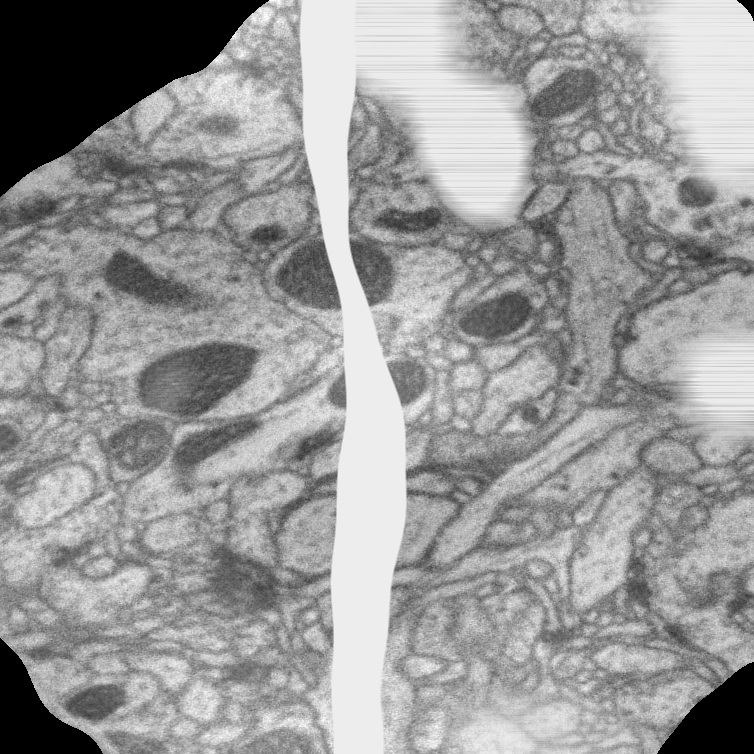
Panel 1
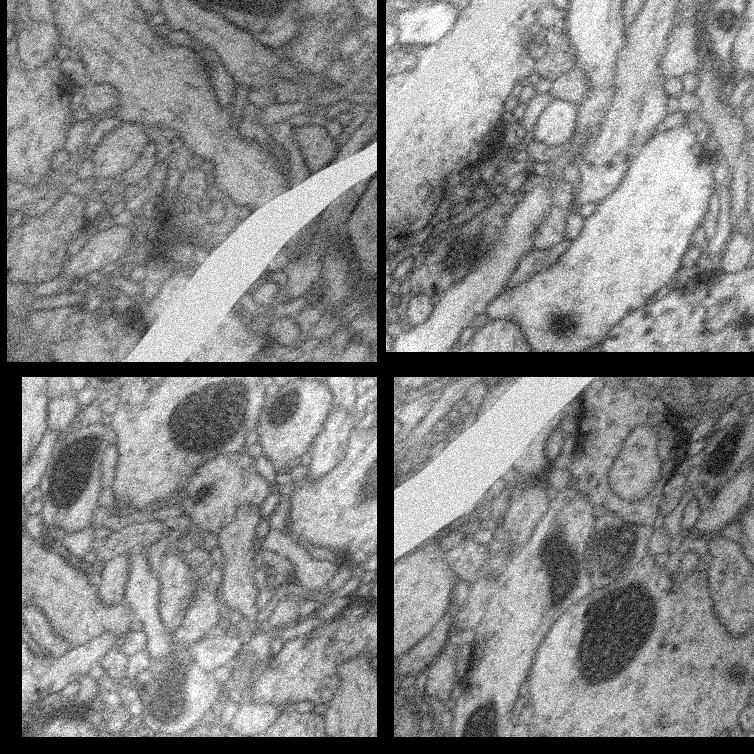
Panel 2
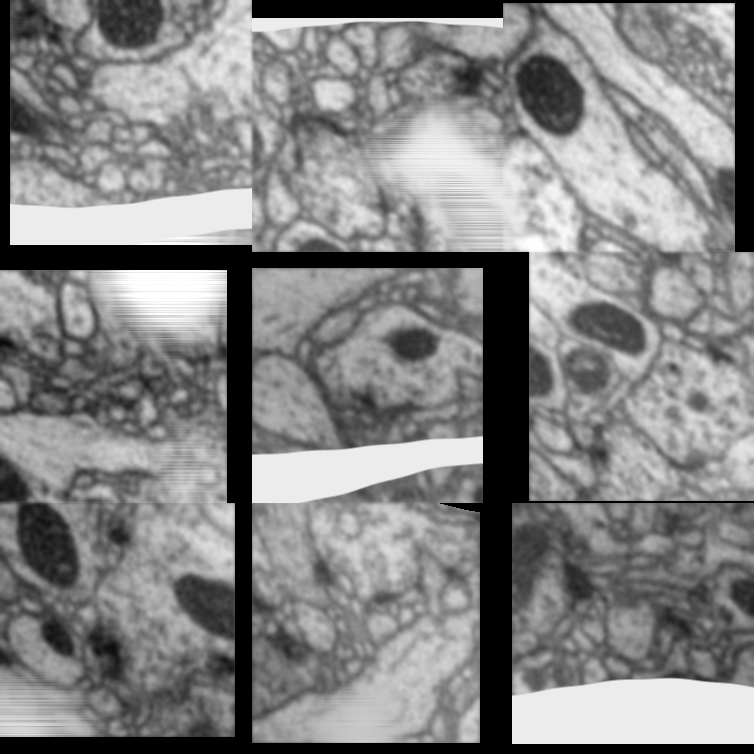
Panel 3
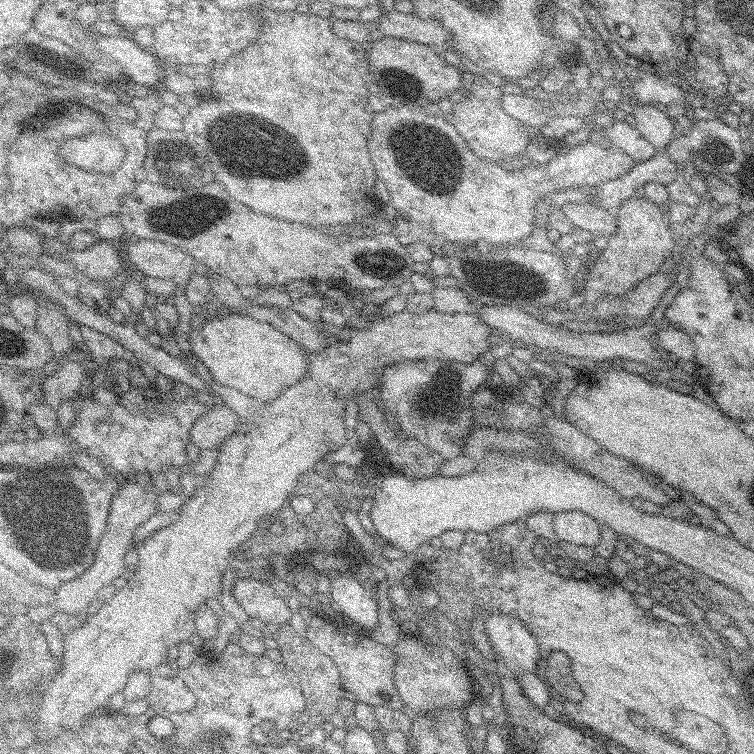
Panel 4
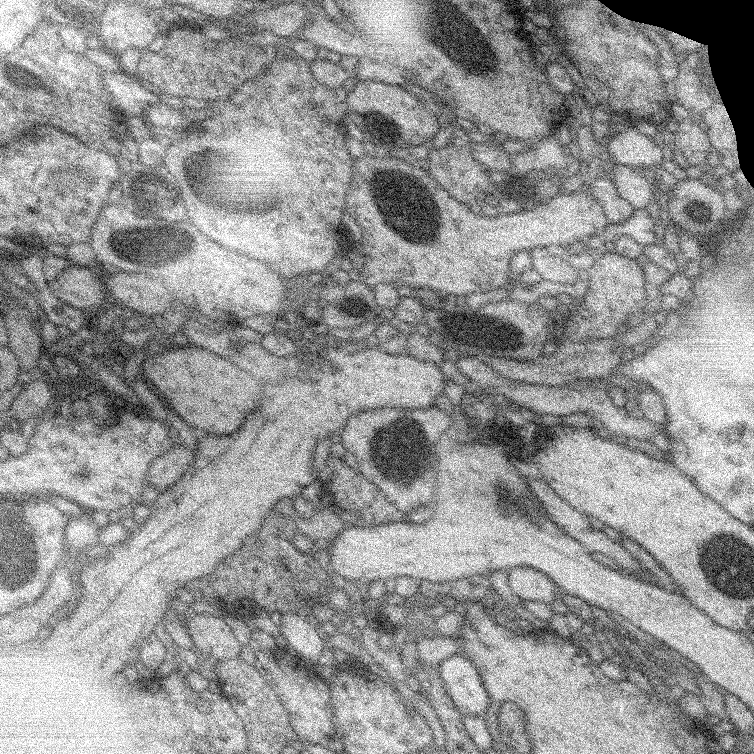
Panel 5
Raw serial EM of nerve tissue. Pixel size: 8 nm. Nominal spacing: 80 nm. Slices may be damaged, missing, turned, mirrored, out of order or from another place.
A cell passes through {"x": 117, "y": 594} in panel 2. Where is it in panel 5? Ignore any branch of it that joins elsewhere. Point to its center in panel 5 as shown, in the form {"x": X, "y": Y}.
{"x": 552, "y": 269}

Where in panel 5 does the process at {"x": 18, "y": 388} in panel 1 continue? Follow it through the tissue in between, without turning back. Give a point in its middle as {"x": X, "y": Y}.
{"x": 126, "y": 26}

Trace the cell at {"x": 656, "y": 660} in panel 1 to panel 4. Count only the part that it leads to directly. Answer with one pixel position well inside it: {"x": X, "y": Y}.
{"x": 355, "y": 603}

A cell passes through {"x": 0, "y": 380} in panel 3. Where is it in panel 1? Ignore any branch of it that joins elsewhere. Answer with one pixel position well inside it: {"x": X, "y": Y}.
{"x": 723, "y": 446}

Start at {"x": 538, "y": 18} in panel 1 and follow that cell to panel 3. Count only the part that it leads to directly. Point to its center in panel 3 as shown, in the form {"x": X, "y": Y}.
{"x": 275, "y": 78}

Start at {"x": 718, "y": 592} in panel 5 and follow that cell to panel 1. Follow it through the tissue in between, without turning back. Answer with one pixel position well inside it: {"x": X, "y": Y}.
{"x": 740, "y": 317}

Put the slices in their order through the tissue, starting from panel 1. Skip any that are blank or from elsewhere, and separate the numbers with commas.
1, 2, 4, 5, 3

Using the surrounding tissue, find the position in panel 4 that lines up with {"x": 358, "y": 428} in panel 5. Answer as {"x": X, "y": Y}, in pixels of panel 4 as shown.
{"x": 393, "y": 385}

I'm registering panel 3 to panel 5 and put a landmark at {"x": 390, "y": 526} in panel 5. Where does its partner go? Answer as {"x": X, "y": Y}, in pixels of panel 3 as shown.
{"x": 118, "y": 475}

